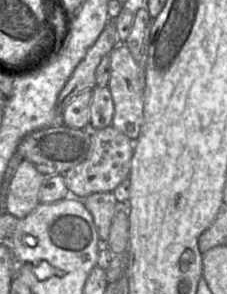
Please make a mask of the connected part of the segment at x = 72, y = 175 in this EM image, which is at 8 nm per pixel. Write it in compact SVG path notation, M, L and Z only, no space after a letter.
M113 125L91 130L91 144L86 159L64 174L67 188L81 198L97 192L113 192L129 177L134 153L133 142Z

